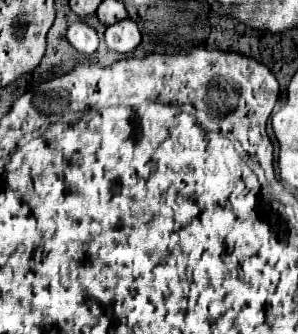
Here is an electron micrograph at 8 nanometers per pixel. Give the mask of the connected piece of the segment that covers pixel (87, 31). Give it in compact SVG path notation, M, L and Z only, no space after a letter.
M84 22L70 24L70 28L66 32L66 38L80 54L92 54L98 48L98 36L96 36L94 28L84 24Z

